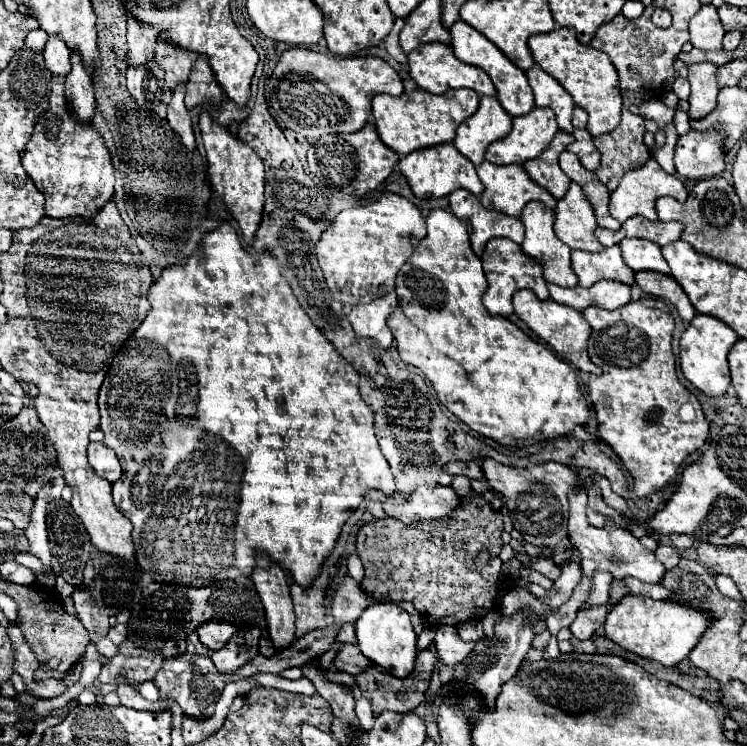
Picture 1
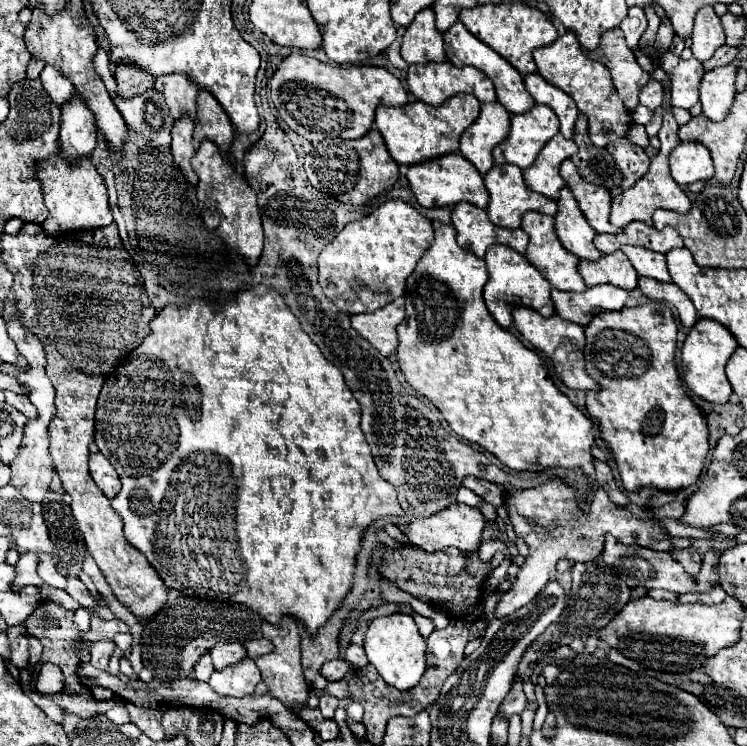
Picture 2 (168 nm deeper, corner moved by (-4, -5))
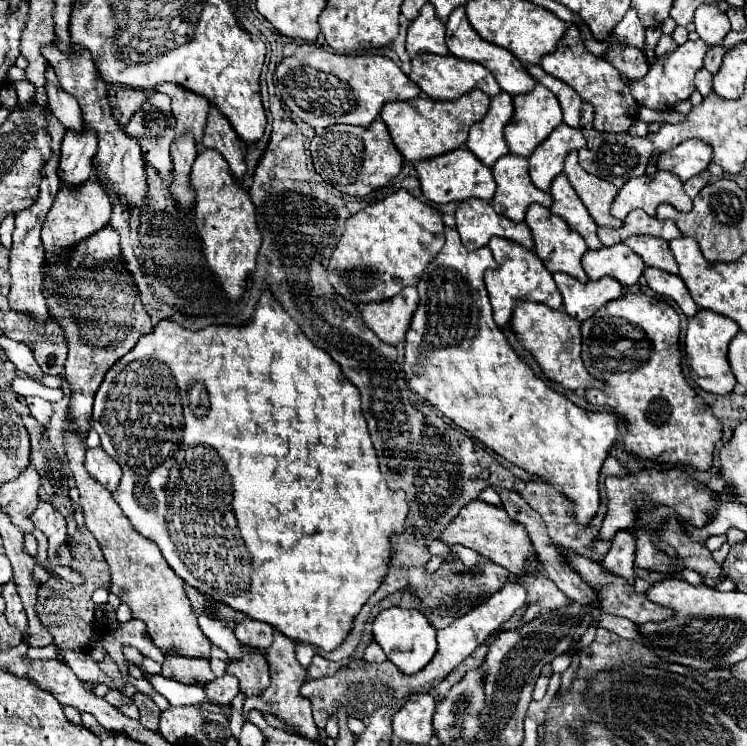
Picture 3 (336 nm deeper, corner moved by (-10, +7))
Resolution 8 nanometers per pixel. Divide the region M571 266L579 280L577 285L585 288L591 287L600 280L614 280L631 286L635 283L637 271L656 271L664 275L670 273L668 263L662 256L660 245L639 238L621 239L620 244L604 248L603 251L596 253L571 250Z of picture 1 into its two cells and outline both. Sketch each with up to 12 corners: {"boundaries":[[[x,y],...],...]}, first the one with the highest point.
{"boundaries":[[[625,238],[619,244],[632,271],[670,273],[660,245]],[[619,244],[596,253],[571,250],[580,287],[600,280],[628,286],[635,273]]]}

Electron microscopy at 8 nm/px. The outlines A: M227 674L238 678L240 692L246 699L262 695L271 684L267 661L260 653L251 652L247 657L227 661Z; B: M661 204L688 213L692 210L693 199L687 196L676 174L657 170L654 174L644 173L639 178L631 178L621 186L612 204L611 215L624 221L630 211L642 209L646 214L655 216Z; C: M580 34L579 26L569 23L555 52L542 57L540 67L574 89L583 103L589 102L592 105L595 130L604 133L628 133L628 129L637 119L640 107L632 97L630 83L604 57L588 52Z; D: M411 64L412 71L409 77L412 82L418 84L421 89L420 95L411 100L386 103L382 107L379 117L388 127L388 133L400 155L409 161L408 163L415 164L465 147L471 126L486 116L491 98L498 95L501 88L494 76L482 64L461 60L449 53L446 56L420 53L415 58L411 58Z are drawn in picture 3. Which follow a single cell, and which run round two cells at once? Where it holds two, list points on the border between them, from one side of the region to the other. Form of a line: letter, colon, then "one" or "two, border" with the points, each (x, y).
A: one
B: one
C: one
D: two, border (421, 93), (436, 100), (449, 101), (460, 97), (471, 89), (477, 88), (490, 99)

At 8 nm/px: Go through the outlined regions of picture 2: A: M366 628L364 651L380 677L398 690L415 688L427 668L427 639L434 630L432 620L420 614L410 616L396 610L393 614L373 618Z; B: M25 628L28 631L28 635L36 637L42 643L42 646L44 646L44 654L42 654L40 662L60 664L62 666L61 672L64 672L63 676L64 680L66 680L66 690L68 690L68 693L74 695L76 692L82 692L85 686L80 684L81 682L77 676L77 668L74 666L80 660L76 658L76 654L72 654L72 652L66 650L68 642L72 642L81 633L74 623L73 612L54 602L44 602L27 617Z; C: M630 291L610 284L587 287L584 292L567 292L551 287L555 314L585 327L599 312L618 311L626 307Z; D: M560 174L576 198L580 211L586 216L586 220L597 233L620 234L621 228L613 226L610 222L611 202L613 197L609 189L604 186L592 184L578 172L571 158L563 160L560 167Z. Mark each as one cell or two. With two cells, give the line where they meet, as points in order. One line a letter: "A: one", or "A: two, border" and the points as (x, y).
A: two, border (413, 616), (412, 619), (417, 625), (419, 633), (426, 639)
B: one
C: one
D: one

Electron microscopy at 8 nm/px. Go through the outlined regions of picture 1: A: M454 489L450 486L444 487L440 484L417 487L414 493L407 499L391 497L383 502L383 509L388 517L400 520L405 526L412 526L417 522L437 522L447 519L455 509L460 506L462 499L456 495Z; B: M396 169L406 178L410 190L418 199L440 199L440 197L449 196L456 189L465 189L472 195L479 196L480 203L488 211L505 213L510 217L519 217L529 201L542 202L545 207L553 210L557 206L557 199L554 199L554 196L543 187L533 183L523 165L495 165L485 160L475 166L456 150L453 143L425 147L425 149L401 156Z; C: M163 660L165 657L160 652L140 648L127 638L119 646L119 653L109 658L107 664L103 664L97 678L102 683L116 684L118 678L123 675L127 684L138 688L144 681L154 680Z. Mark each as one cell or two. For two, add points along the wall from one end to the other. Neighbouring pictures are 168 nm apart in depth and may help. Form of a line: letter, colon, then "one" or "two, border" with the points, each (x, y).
A: one
B: two, border (476, 166), (476, 174), (482, 184), (482, 191), (479, 196)
C: one

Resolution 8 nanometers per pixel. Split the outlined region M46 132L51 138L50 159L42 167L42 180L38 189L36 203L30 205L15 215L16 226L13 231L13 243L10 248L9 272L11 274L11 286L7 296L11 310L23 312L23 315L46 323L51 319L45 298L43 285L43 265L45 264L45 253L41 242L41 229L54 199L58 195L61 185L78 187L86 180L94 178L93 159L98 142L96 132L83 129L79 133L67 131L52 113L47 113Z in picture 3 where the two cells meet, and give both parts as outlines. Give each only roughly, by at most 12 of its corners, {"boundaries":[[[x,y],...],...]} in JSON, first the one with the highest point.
{"boundaries":[[[47,113],[51,155],[36,203],[15,215],[11,310],[46,323],[41,229],[61,187],[67,131]],[[66,131],[58,176],[78,187],[94,178],[96,132]]]}

